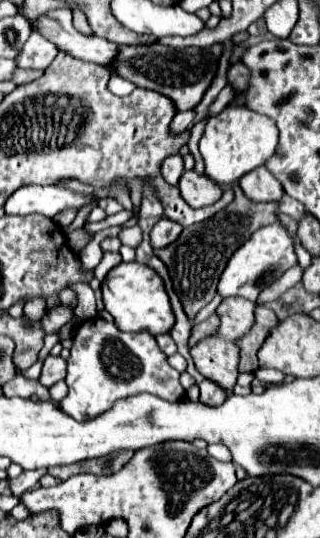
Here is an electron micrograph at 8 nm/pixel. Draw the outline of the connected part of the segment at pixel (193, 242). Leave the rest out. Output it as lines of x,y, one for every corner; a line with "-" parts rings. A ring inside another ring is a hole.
232,184
234,200
228,204
222,212
212,216
206,226
188,226
182,230
176,242
172,242
168,248
156,248
154,254
166,264
174,290
180,296
184,310
190,318
196,316
200,308
204,308
216,294
218,278
228,264
230,256
262,226
268,226
278,220
278,202
252,202
244,196
238,184

